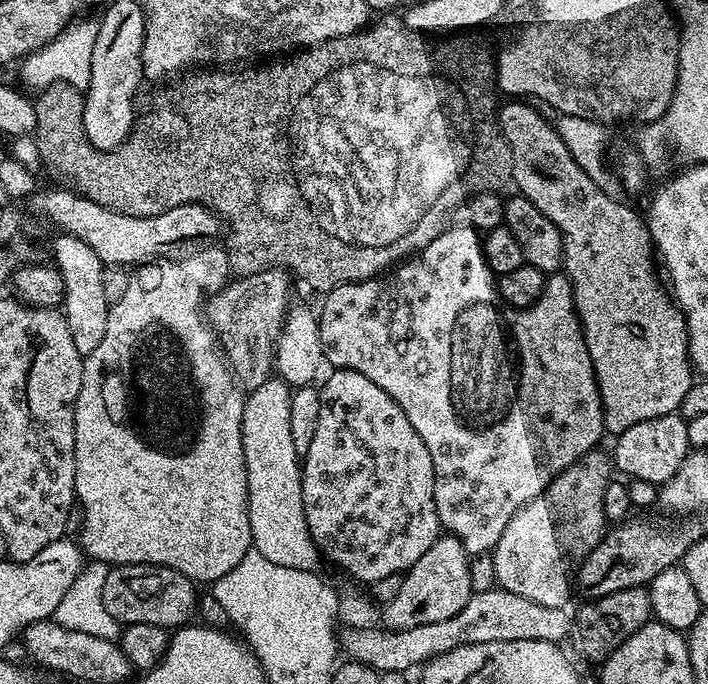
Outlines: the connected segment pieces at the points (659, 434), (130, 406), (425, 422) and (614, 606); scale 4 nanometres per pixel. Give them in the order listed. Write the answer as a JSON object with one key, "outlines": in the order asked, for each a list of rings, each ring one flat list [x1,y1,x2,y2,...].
{"outlines":[[[680,414,654,418,646,422,638,422,630,426,630,430,619,433,616,440,616,460,614,456,614,468,625,477,633,476,644,484,656,484,662,486,673,480,682,466,682,462,688,457,690,445,688,443,688,425,685,417]],[[204,246,193,256,161,258,139,265,128,280,120,301,108,309,106,334,90,355,84,357,82,386,74,410,76,435,76,500,84,511,84,529,78,535,83,551,92,560,103,560,109,566,118,564,161,564,188,576,194,582,213,582,234,569,252,548,252,531,248,513,248,475,242,450,242,414,246,392,233,375,233,369,224,361,221,345,213,328,202,315,202,301,209,294,219,292,230,280,228,253,223,247]],[[445,227,434,242,424,244,415,258,401,263,391,274,381,275,371,280,359,280,357,284,343,284,323,297,324,305,318,308,321,345,324,347,323,359,333,369,352,368,360,372,370,382,382,386,398,406,410,418,410,426,426,442,426,450,430,450,430,458,434,462,436,477,434,478,434,502,436,513,440,519,441,529,447,535,456,536,470,554,488,554,495,548,498,538,502,538,502,530,506,530,506,522,514,518,514,514,523,504,529,504,535,496,540,496,548,489,548,484,559,472,564,472,571,464,584,459,597,447,600,435,605,435,604,408,600,405,600,387,596,384,596,375,590,362,590,354,584,345,584,332,580,328,580,317,576,314,576,304,572,300,572,285,549,283,546,294,540,297,537,304,527,310,509,308,500,298,497,277,484,257,482,236,476,228]],[[647,587,618,590,617,593,606,594,604,597,589,599,584,602,580,608,580,613,576,612,572,621,570,640,576,643,577,650,586,659,603,662,607,660,611,652,618,650,618,646,622,646,622,642,626,642,626,638,630,638,643,624,649,623,652,619,652,598]]]}

